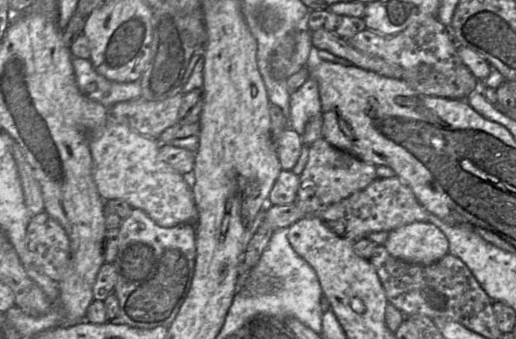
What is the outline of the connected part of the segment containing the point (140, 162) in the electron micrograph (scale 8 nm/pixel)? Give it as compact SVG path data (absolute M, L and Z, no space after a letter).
M107 112L107 124L102 131L94 131L90 134L90 153L92 156L93 179L98 193L104 199L120 199L128 203L132 208L141 209L158 226L170 228L179 224L196 226L198 211L194 200L190 175L181 175L158 157L160 143L156 139L142 136L129 127L109 122Z

